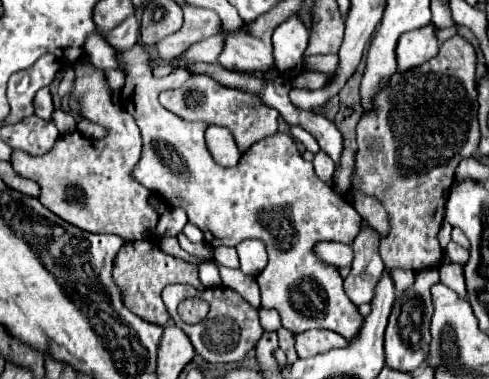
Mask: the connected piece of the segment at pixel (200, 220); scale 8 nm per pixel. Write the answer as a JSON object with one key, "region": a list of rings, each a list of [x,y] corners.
{"region":[[[135,44],[133,50],[121,52],[119,56],[127,76],[119,102],[135,118],[143,134],[143,156],[133,170],[135,180],[163,196],[169,206],[181,206],[187,212],[189,222],[201,226],[205,242],[211,248],[235,246],[235,242],[247,238],[263,240],[267,244],[269,264],[257,278],[261,306],[277,310],[283,328],[293,334],[311,328],[327,328],[353,340],[357,328],[361,328],[363,316],[345,294],[339,270],[319,260],[315,244],[351,244],[359,234],[363,220],[381,236],[387,236],[389,214],[379,200],[365,196],[355,184],[351,184],[349,202],[335,192],[329,192],[315,176],[313,164],[303,160],[293,136],[279,131],[255,142],[241,156],[237,166],[219,166],[205,146],[207,124],[181,120],[159,104],[161,90],[181,88],[191,74],[187,70],[173,70],[165,78],[155,78],[149,66],[149,54],[141,44]]]}

